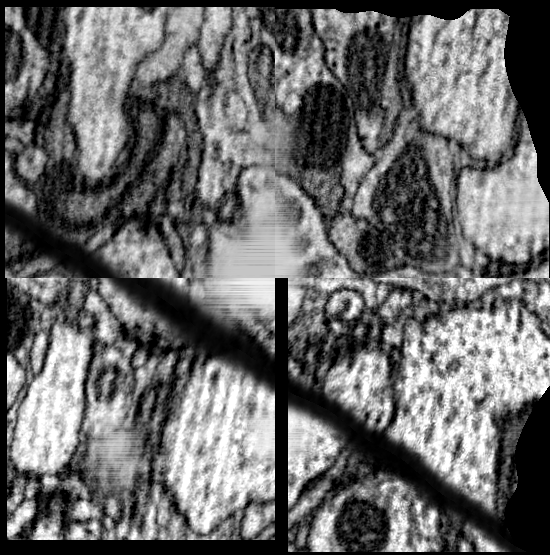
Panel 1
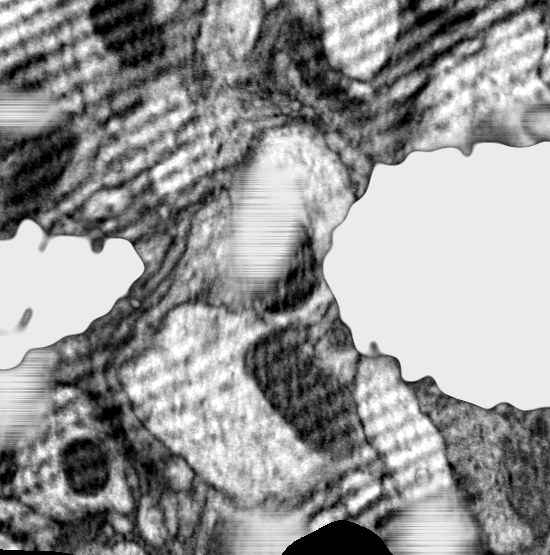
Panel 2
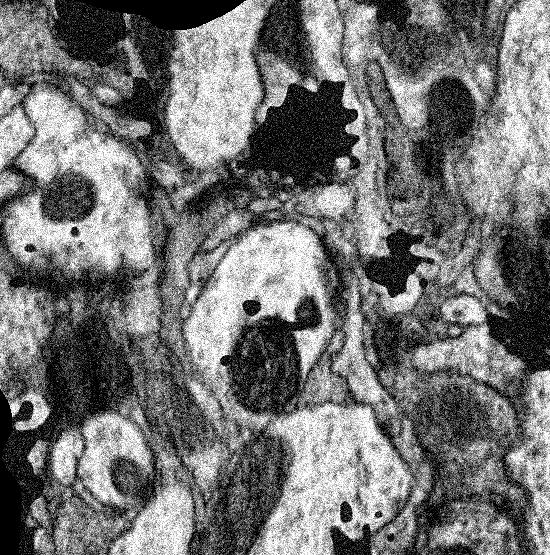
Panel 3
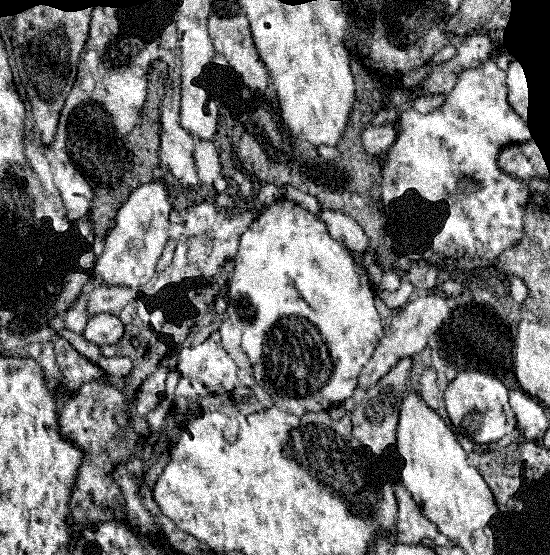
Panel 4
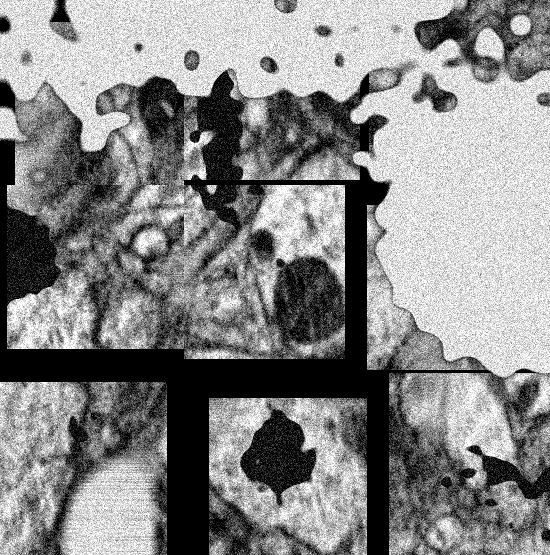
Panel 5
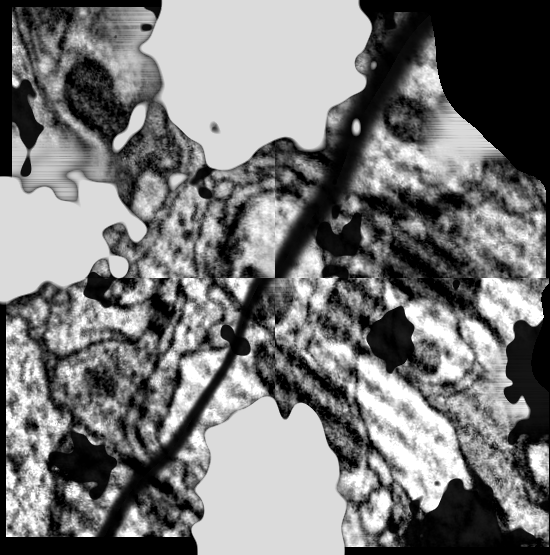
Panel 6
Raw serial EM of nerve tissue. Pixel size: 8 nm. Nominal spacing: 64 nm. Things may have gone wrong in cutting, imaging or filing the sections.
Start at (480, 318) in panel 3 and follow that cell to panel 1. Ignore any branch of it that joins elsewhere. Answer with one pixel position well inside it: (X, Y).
(345, 303)

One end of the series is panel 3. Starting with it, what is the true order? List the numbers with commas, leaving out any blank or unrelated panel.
3, 6, 2, 4, 5, 1

